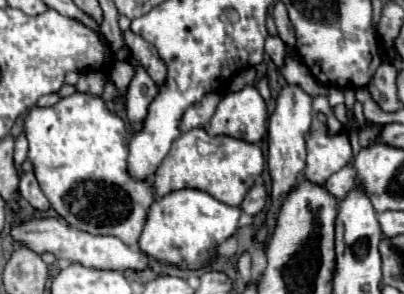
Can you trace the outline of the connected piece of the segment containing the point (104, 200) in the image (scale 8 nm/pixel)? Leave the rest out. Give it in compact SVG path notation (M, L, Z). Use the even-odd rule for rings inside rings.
M74 92L50 108L34 106L24 122L24 132L30 142L28 158L34 164L38 184L50 206L76 230L100 236L116 236L126 246L138 244L142 226L150 204L156 200L154 188L148 180L136 180L128 174L128 130L120 116L108 110L100 96ZM94 180L94 190L84 190L84 182Z

